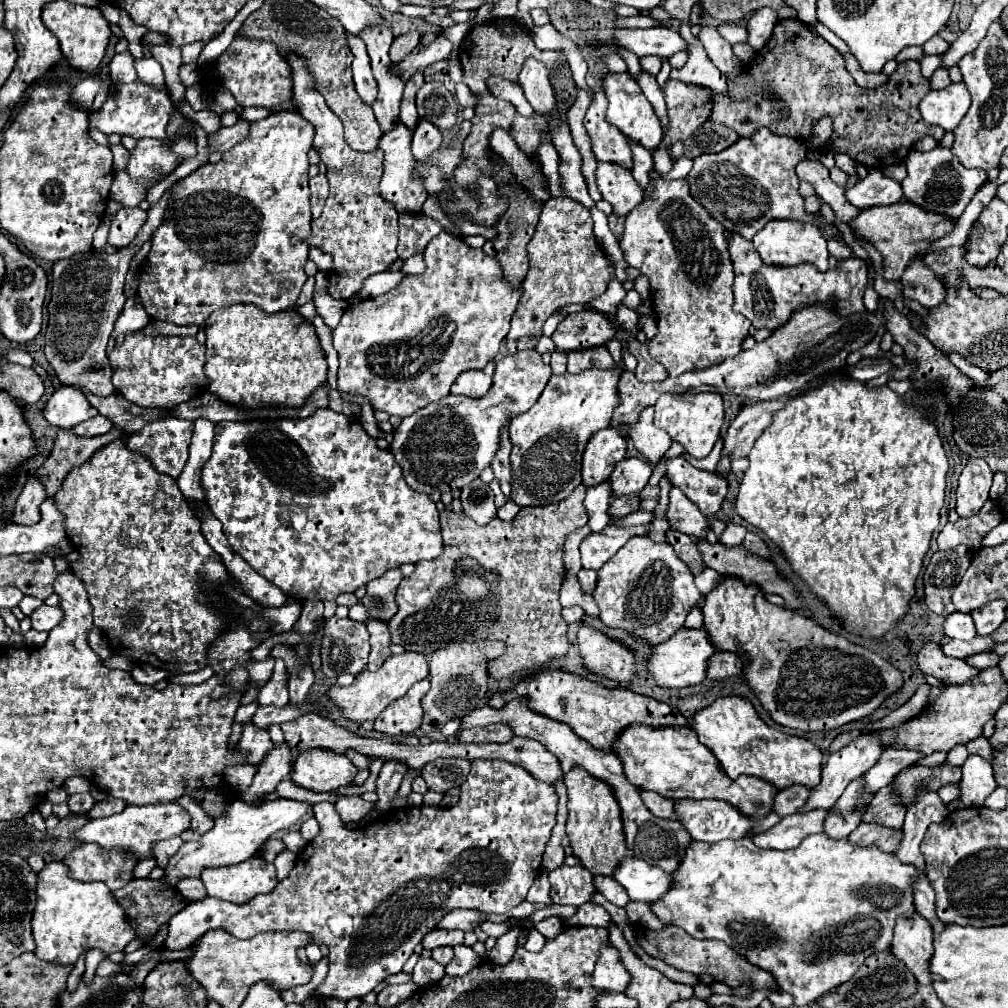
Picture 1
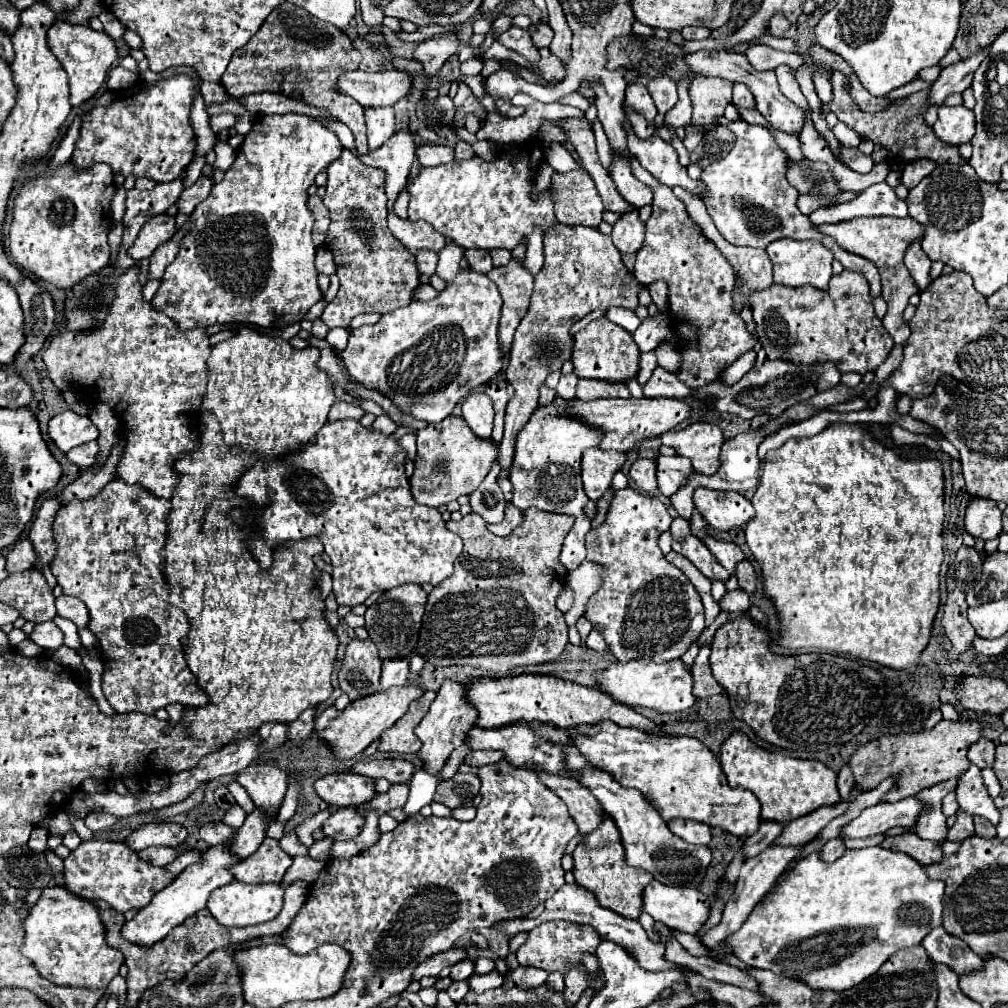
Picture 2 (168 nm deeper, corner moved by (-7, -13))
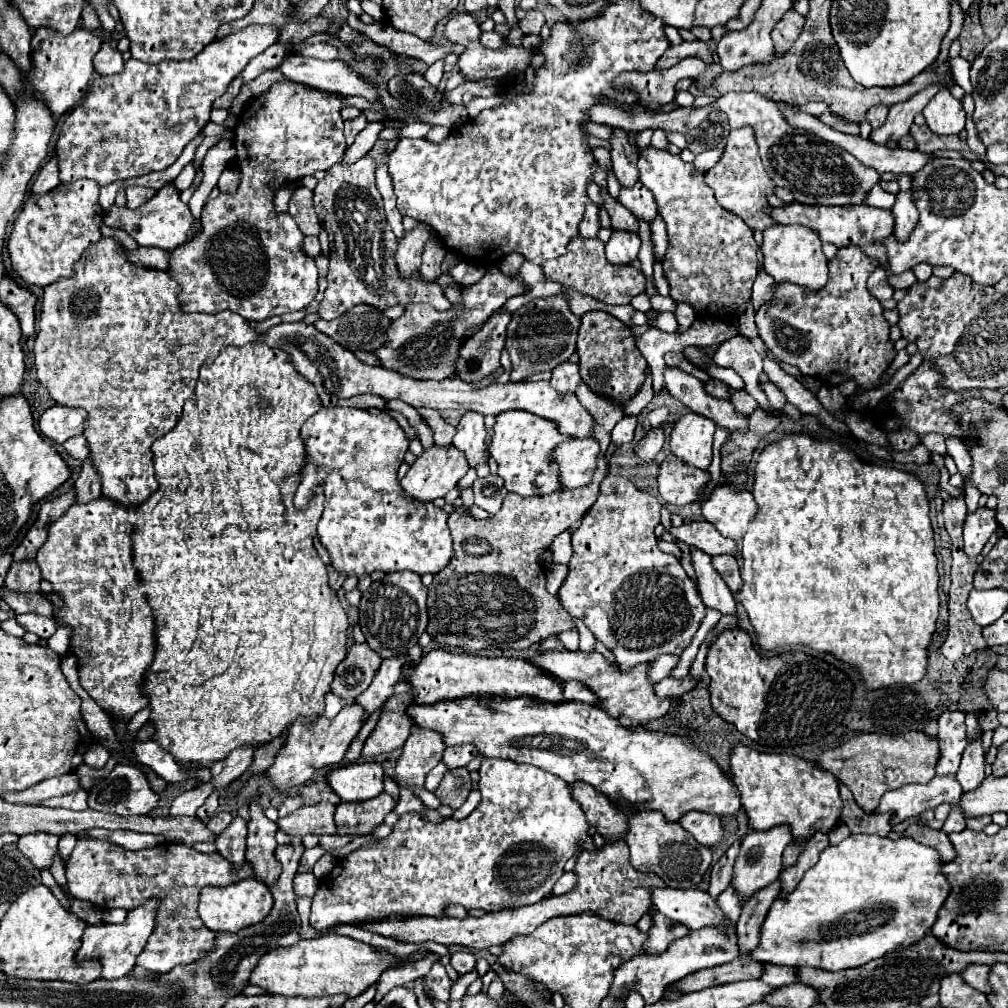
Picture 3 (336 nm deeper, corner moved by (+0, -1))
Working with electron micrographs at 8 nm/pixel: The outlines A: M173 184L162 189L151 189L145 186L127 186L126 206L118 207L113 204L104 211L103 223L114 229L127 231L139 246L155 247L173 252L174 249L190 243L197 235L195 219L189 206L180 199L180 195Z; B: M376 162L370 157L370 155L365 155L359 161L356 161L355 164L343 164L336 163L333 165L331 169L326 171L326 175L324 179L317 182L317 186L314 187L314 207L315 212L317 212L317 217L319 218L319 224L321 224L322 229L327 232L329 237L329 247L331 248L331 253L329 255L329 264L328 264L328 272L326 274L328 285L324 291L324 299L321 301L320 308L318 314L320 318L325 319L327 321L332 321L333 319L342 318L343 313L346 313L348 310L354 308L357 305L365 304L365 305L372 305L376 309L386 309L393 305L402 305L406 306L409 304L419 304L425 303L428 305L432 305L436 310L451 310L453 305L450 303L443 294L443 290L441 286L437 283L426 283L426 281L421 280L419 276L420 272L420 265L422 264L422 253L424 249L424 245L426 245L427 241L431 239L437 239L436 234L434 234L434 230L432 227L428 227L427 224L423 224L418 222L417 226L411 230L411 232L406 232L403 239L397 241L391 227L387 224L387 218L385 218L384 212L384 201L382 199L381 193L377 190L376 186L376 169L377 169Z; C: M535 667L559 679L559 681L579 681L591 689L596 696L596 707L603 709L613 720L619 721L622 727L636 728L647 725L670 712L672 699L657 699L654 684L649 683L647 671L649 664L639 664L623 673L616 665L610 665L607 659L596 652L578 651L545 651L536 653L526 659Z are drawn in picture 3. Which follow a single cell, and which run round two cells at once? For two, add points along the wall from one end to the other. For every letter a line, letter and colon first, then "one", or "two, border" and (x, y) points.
A: two, border (157, 190), (143, 204), (135, 208), (126, 206)
B: two, border (398, 242), (393, 256), (398, 273), (406, 279), (413, 275), (418, 275)
C: one

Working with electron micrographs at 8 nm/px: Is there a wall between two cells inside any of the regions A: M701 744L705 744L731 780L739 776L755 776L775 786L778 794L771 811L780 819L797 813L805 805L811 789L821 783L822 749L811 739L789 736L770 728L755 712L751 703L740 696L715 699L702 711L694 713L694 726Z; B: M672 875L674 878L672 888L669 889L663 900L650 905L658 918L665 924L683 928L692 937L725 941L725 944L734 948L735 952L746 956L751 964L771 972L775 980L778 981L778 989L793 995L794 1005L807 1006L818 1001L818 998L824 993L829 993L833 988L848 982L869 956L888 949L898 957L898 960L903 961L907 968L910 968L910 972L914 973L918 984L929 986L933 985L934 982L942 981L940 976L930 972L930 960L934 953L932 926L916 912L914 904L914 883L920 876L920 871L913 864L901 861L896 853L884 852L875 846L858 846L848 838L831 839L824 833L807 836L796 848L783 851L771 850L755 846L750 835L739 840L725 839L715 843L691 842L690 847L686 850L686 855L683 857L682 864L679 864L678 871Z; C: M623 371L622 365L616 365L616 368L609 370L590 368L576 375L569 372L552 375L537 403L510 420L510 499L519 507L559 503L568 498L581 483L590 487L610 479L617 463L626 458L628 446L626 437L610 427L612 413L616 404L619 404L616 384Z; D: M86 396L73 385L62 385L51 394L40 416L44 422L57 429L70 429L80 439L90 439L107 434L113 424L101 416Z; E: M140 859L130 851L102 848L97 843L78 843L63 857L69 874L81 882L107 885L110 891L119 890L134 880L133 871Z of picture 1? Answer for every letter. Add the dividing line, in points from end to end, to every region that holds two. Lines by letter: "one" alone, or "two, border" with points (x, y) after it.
A: two, border (810, 789), (801, 784), (794, 784), (778, 791)
B: two, border (915, 911), (908, 917), (902, 916), (894, 923), (890, 948)
C: two, border (609, 427), (607, 426), (596, 431), (584, 446), (580, 462), (582, 482)
D: two, border (97, 412), (92, 417), (69, 428)
E: one

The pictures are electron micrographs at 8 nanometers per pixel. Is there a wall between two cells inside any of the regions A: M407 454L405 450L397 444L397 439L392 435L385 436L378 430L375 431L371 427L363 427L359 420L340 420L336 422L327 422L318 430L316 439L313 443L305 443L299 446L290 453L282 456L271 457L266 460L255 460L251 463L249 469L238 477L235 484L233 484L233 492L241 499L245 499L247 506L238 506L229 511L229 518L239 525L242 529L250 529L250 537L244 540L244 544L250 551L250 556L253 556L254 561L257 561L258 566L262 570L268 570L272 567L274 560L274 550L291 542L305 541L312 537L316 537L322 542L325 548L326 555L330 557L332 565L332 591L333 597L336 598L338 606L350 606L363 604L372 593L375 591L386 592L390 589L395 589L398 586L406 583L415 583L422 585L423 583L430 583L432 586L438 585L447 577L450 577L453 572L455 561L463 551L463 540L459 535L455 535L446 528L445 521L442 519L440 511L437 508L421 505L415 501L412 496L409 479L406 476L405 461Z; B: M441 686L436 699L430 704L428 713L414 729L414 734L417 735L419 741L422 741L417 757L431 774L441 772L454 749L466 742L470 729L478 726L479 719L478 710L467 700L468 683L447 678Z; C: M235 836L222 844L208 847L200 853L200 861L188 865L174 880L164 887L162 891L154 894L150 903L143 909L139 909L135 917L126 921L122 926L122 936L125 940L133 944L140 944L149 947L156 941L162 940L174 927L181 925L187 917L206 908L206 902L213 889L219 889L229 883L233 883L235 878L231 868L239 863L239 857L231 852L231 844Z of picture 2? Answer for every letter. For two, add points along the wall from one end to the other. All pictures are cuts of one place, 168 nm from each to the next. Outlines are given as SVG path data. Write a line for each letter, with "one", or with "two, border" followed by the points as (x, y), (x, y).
A: one
B: one
C: one

